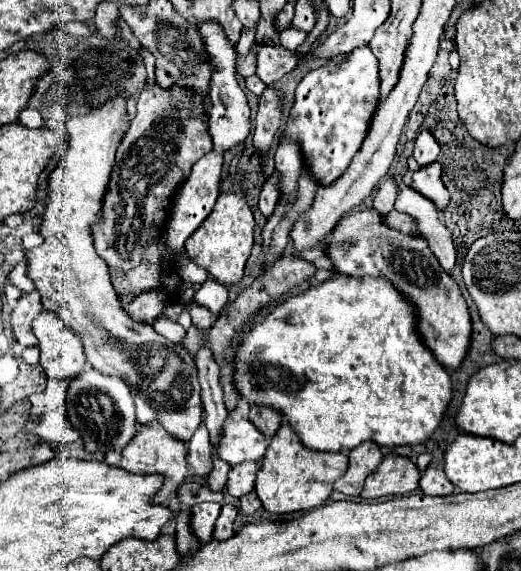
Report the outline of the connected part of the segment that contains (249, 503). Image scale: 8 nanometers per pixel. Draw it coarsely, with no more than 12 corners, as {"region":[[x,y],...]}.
{"region":[[255,491],[241,497],[241,511],[253,515],[261,501]]}

